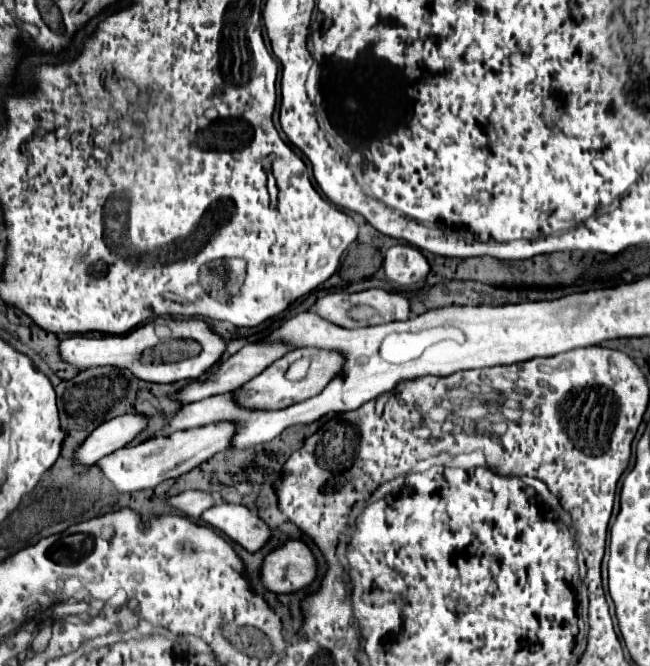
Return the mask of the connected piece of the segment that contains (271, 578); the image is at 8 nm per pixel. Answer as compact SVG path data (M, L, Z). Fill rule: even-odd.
M286 541L262 565L262 583L272 593L294 593L308 587L318 573L316 559L304 541Z

